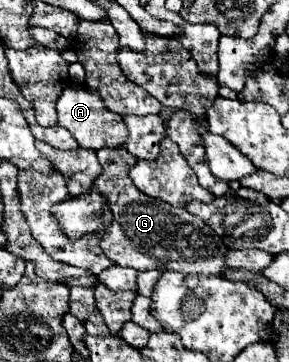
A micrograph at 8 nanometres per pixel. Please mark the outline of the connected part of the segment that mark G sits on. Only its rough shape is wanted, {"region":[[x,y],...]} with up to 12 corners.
{"region":[[101,147],[113,263],[225,275],[227,247],[185,207],[145,197],[135,157]]}

